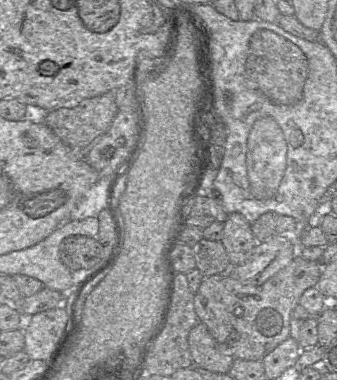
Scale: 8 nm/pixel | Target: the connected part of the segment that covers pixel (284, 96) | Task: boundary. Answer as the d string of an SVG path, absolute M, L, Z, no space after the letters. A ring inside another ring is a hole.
M268 29L253 33L245 63L248 77L274 103L293 105L303 97L308 77L308 61L303 51L294 43Z

